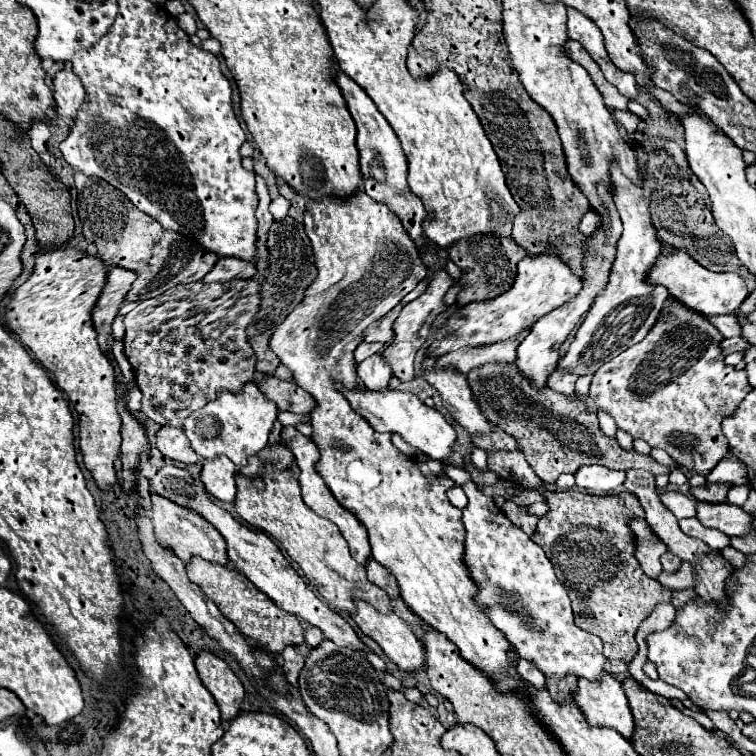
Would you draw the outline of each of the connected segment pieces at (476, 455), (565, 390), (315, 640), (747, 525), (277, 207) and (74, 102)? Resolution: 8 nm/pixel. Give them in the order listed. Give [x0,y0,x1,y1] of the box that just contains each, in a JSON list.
[[471,447,487,472],[549,364,579,398],[303,626,323,648],[697,504,753,536],[269,196,291,222],[53,68,85,118]]

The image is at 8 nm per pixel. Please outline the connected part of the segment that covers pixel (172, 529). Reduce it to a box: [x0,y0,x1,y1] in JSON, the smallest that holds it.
[151,494,229,564]

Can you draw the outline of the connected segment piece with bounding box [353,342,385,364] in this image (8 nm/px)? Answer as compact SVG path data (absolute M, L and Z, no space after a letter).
M361 342L357 348L355 348L355 362L359 364L359 362L363 362L365 358L369 358L369 356L373 356L373 354L377 354L377 352L381 352L385 348L385 344L367 344L367 342Z

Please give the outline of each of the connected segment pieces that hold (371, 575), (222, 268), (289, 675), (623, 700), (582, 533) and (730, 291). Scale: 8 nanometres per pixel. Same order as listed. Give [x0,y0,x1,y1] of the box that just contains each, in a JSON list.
[[367,558,399,598],[203,258,257,282],[283,646,305,688],[575,672,635,738],[531,490,671,662],[647,250,747,316]]

